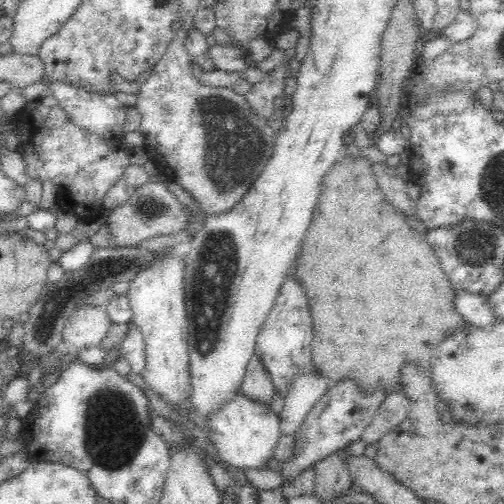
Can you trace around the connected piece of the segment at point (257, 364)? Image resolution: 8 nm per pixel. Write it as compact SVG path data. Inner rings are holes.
M252 354L252 358L246 363L240 388L248 397L260 399L260 401L271 402L275 391L272 375L266 367L266 363L258 354Z

